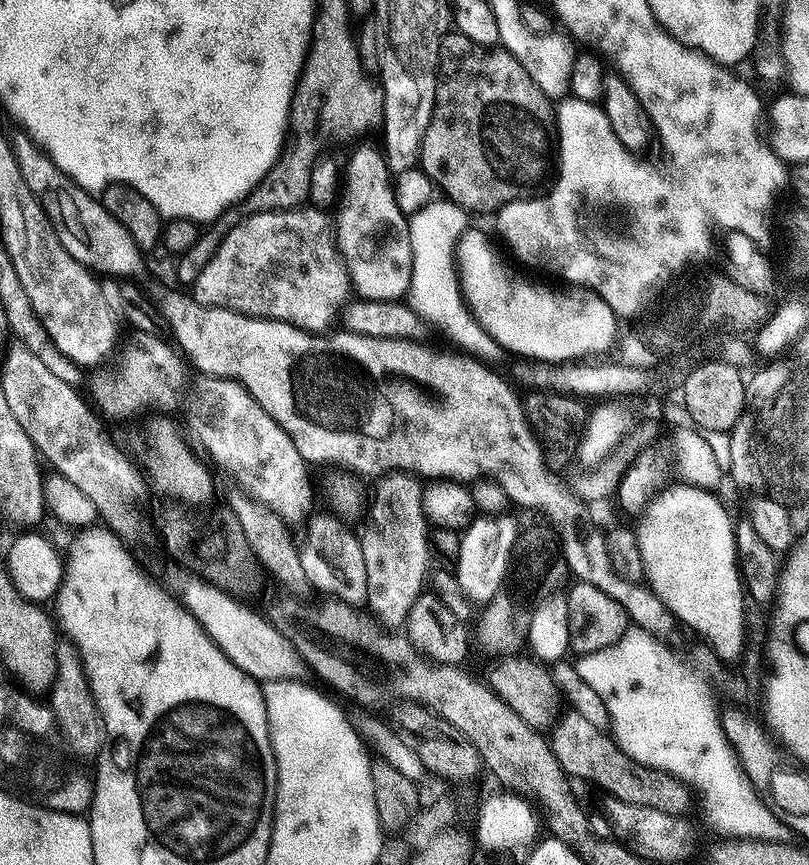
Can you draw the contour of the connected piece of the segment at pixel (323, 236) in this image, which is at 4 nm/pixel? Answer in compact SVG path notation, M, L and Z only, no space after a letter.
M304 206L293 208L287 212L253 212L247 217L249 220L241 219L236 227L215 245L210 262L206 267L195 273L194 281L196 280L196 285L190 290L190 296L197 303L207 308L228 308L232 312L240 312L244 316L257 316L260 320L280 320L283 323L292 324L295 328L303 328L304 331L313 334L327 333L333 327L333 325L331 326L332 319L335 316L337 319L338 313L349 303L350 285L348 274L338 259L334 239L334 224L329 213L328 216L326 213L328 212L321 210L319 207Z

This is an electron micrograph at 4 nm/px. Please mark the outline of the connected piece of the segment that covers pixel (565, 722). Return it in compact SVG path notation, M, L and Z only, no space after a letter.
M568 710L568 713L558 720L550 728L550 753L569 777L577 776L580 780L589 780L590 783L597 784L609 797L634 806L653 807L674 816L688 812L688 803L694 800L694 793L687 784L668 772L634 763L609 735L604 733L603 736L595 728L597 725L582 718L578 711Z

